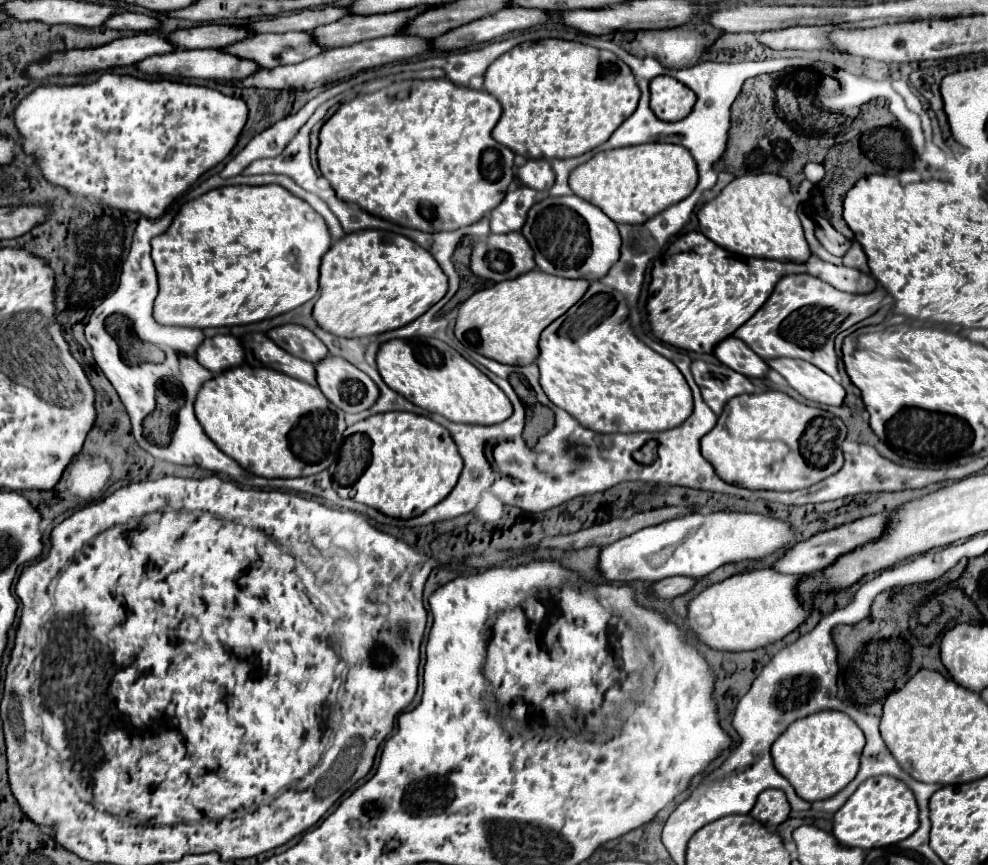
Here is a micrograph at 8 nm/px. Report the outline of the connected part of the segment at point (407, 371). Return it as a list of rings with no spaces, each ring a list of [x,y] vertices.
[[[438,338],[390,340],[378,350],[376,364],[380,376],[394,392],[450,422],[496,424],[512,416],[512,404],[506,394],[460,352]]]

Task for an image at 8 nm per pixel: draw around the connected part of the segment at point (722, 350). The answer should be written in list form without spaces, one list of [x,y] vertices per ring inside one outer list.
[[[730,336],[716,346],[716,356],[722,364],[730,366],[732,370],[748,376],[748,378],[764,378],[770,366],[764,358],[752,352],[742,340]]]

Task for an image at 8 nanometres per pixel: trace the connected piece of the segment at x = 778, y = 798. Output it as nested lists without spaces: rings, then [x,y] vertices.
[[[764,790],[756,806],[750,812],[758,822],[762,822],[766,828],[774,830],[778,824],[782,824],[790,814],[790,804],[786,800],[786,794],[782,790]]]

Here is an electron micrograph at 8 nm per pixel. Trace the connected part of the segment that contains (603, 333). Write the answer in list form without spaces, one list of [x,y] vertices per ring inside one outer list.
[[[602,288],[598,294],[574,304],[540,336],[540,384],[546,396],[582,426],[600,432],[660,432],[680,426],[692,414],[692,390],[676,364],[640,342],[628,322],[628,304],[622,292]]]

